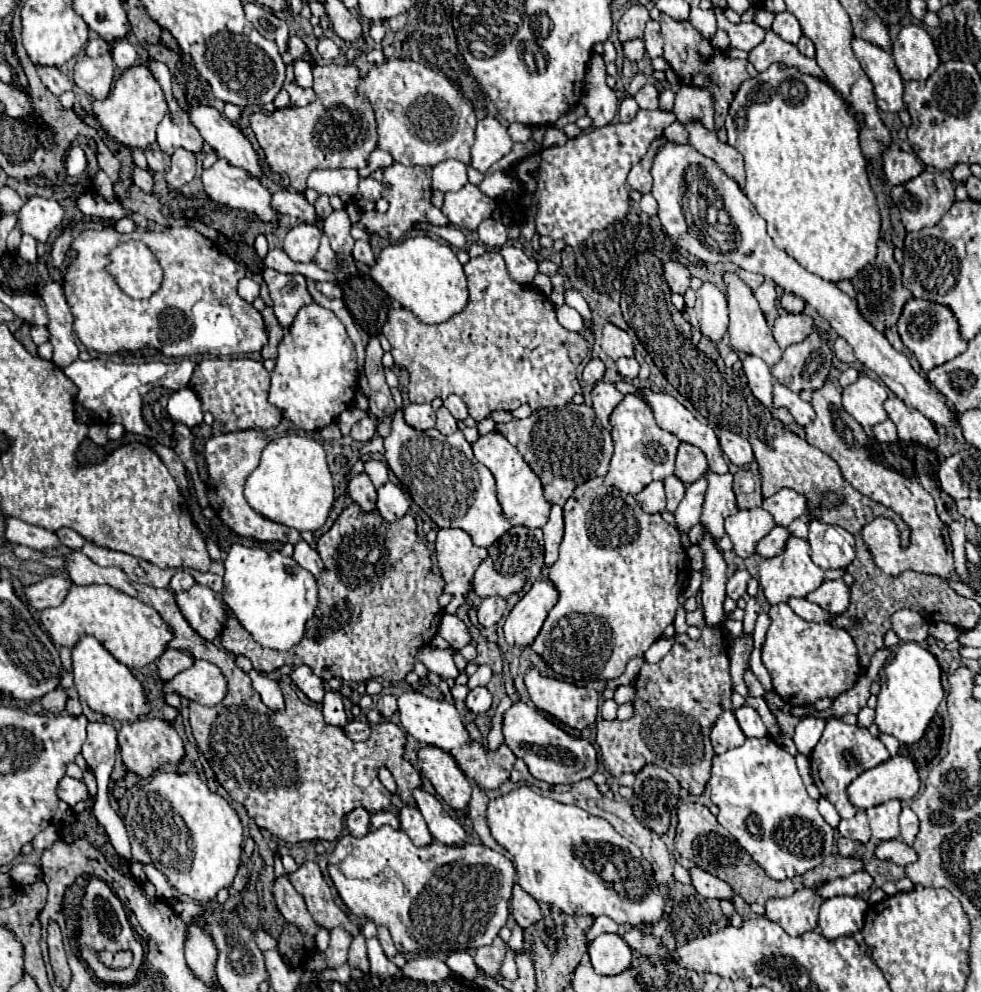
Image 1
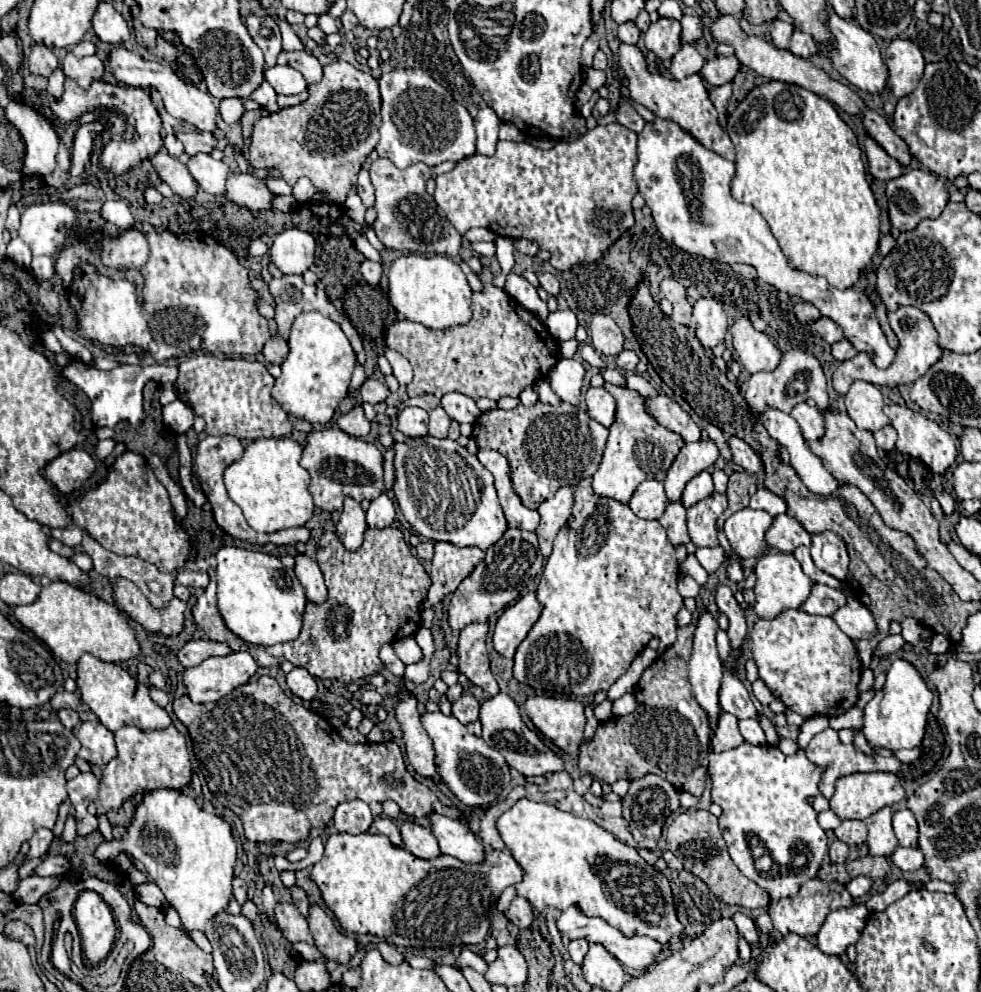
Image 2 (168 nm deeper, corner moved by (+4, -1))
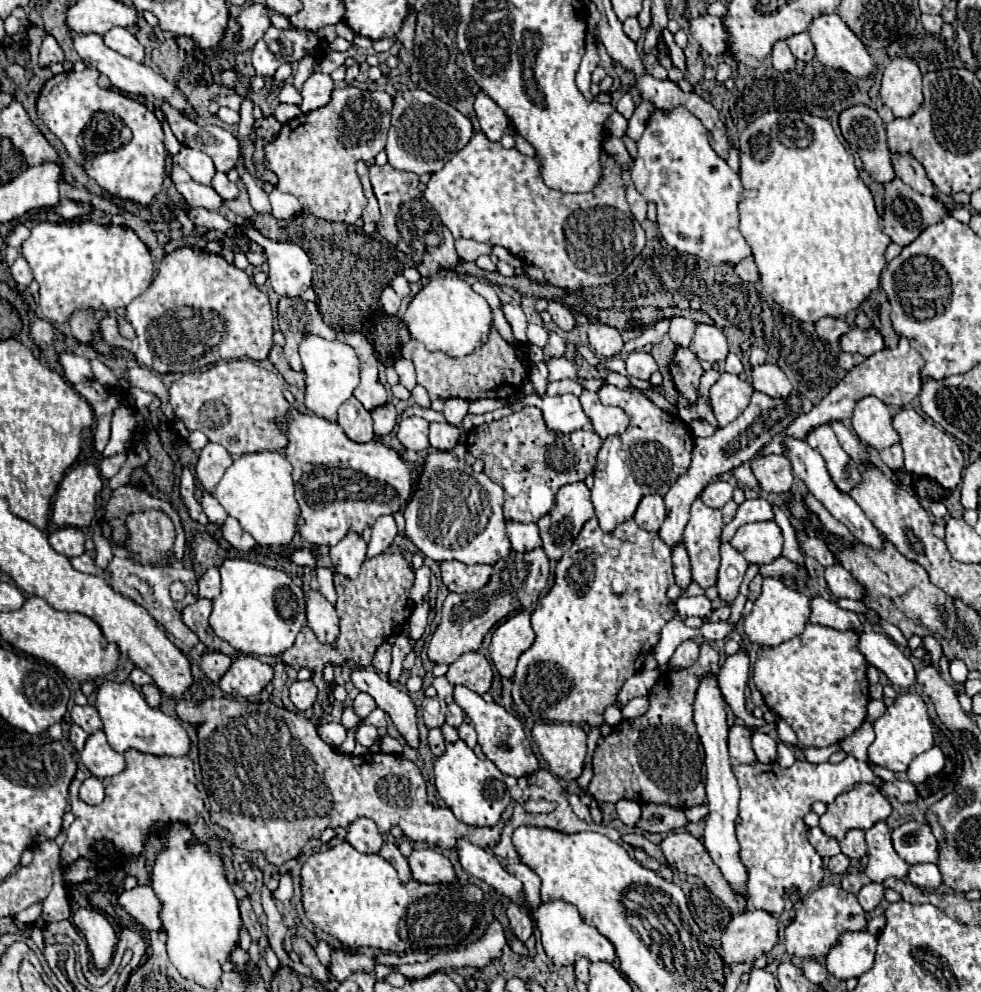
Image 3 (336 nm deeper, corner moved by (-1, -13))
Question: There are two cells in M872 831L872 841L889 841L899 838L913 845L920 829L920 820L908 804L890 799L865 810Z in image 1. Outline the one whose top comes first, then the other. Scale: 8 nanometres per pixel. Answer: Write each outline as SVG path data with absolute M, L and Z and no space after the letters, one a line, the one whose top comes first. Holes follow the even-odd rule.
M890 799L890 801L865 810L872 831L872 841L889 841L889 839L899 838L901 809L903 809L901 801Z
M904 804L899 815L899 840L906 843L906 845L913 845L919 833L919 829L920 820L916 816L916 813L912 811L908 804Z

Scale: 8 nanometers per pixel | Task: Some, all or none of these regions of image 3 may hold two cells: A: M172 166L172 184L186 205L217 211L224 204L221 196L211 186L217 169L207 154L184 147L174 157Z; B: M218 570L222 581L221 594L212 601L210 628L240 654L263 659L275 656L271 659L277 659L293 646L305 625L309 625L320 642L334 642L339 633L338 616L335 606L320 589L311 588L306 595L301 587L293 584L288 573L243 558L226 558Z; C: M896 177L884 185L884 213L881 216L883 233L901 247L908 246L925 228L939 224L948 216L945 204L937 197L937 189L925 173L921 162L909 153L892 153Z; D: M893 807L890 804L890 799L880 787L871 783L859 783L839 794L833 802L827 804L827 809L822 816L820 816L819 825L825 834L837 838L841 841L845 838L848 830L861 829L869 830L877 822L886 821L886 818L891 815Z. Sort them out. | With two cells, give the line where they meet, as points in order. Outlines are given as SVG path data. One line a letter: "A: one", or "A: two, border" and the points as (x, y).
A: two, border (174, 161), (194, 181), (210, 186)
B: two, border (306, 595), (305, 616), (308, 624)
C: two, border (896, 177), (920, 193), (936, 196)
D: one

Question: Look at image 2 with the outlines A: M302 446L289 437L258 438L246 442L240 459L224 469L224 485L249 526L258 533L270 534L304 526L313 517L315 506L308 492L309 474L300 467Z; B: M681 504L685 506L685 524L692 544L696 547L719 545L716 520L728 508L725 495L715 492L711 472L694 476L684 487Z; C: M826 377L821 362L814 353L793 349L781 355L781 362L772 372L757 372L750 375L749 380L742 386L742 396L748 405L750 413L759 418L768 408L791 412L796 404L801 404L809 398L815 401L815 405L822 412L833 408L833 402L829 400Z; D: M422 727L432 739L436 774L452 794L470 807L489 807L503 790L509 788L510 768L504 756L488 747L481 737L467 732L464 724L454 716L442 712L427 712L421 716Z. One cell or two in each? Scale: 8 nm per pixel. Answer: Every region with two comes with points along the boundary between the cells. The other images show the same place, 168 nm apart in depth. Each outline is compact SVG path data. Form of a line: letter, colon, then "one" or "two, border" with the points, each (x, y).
A: one
B: two, border (714, 492), (712, 491), (685, 508)
C: one
D: one

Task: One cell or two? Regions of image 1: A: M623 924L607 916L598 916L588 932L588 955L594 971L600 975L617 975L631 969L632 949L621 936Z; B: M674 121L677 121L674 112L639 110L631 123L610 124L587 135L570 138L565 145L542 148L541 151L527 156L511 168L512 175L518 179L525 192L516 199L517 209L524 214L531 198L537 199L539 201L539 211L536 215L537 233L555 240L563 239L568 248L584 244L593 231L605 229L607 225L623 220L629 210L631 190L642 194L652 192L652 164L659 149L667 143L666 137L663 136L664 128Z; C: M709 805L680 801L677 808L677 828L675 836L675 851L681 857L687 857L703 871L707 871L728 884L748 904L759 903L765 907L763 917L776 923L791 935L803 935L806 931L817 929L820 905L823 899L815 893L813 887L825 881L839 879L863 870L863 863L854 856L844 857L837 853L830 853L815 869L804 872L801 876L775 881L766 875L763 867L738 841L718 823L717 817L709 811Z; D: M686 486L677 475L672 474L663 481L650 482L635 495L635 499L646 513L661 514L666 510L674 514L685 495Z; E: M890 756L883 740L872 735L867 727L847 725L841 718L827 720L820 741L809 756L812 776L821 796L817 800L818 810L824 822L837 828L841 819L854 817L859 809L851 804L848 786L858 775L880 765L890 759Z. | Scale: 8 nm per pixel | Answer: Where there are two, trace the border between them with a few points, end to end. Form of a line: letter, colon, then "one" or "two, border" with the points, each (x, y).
A: two, border (620, 933), (604, 932), (589, 942)
B: two, border (662, 136), (658, 136), (639, 160), (629, 169), (626, 181), (631, 189)
C: two, border (812, 888), (801, 887), (788, 896), (769, 897), (763, 906)
D: two, border (663, 481), (666, 495), (665, 509)
E: two, border (821, 798), (825, 798), (841, 818)

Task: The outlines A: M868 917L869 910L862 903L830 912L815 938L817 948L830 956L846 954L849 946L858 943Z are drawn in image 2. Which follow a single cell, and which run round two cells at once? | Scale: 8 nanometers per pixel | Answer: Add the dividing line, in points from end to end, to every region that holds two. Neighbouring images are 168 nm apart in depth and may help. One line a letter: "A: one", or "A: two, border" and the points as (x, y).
A: one

